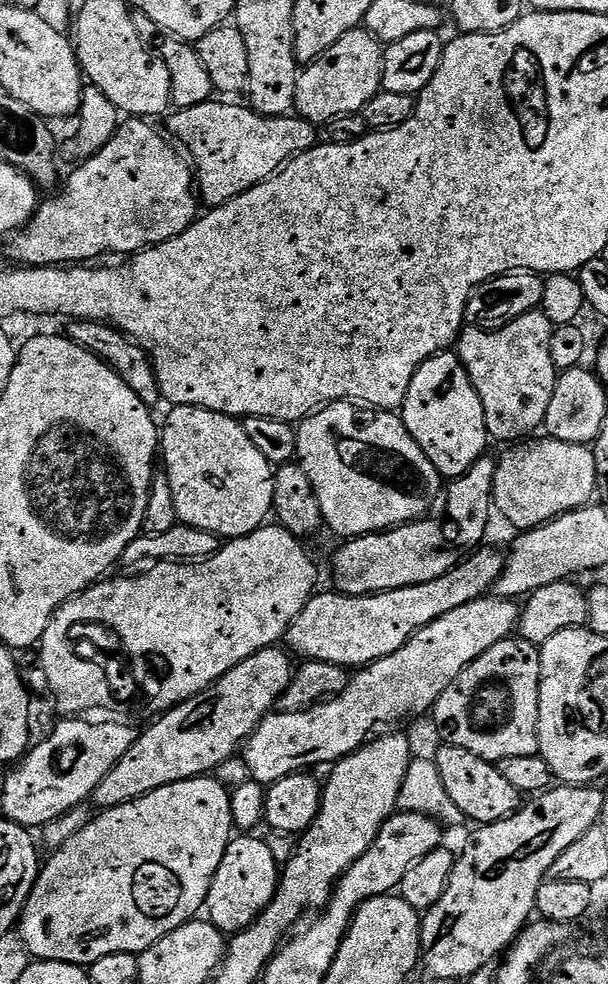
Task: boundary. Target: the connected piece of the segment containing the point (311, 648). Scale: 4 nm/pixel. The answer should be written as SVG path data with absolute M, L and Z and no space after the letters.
M481 546L442 578L434 578L434 582L369 596L347 596L339 590L317 591L288 628L287 647L304 660L334 662L349 670L359 670L402 650L415 632L430 626L442 614L487 597L495 589L505 559L499 547Z

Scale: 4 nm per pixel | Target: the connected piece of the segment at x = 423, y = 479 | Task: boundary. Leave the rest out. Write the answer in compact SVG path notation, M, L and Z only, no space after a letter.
M338 400L331 404L325 404L323 408L312 413L299 425L296 433L296 460L306 470L310 482L314 485L314 494L318 494L318 506L322 506L324 523L327 531L337 532L340 538L351 538L353 536L368 536L371 532L386 532L389 528L398 528L402 524L412 524L416 520L425 519L428 512L436 504L436 499L442 496L442 477L440 471L422 454L422 446L414 442L410 430L406 430L403 419L392 410L369 410L356 402Z

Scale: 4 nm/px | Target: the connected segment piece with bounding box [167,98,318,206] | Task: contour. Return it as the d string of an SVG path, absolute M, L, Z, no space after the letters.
M213 98L198 106L173 111L167 117L167 131L176 132L175 139L186 149L194 169L199 199L203 203L205 200L208 206L219 206L238 198L238 194L275 176L297 154L318 143L317 125L306 119L292 114L261 116L251 107L219 104L218 100Z

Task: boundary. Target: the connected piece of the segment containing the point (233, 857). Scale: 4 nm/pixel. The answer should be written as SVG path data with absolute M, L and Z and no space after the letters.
M256 834L237 835L226 846L226 854L222 854L218 870L214 870L208 891L207 919L225 934L235 934L249 928L276 897L281 871L281 865L276 865L276 856L266 841L259 840Z

